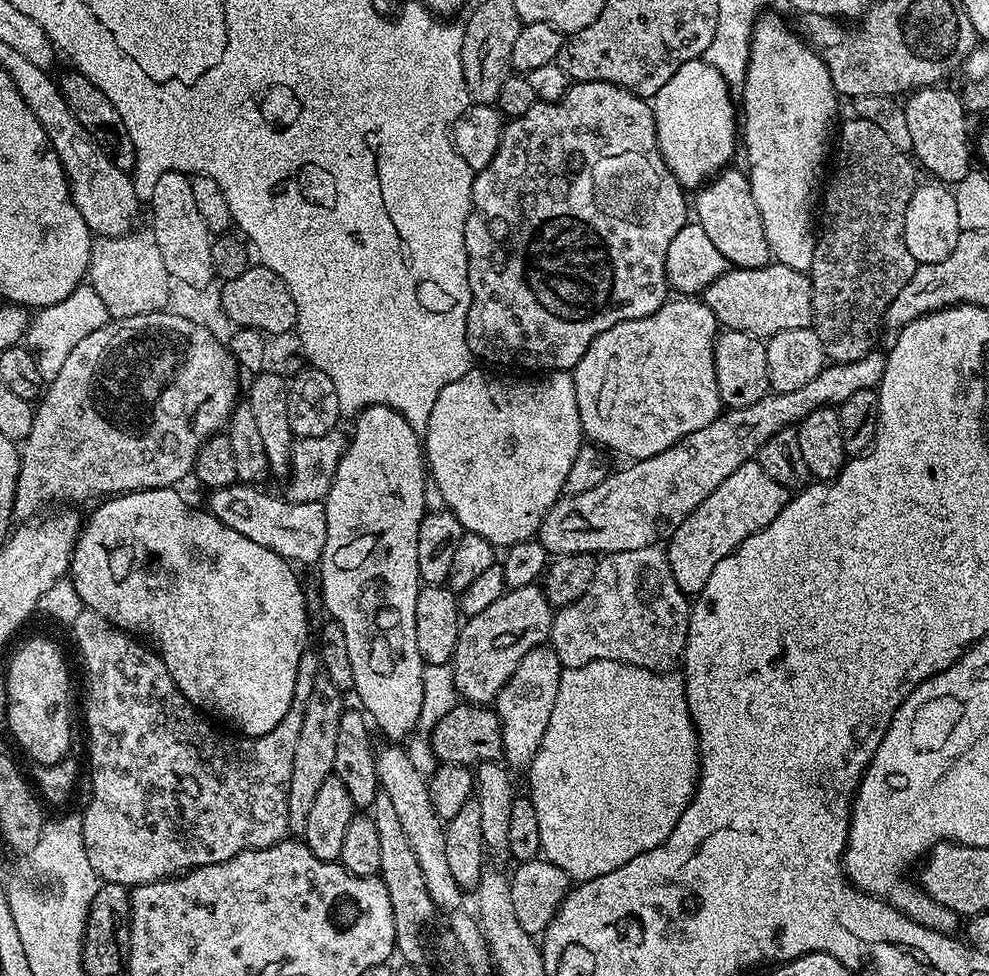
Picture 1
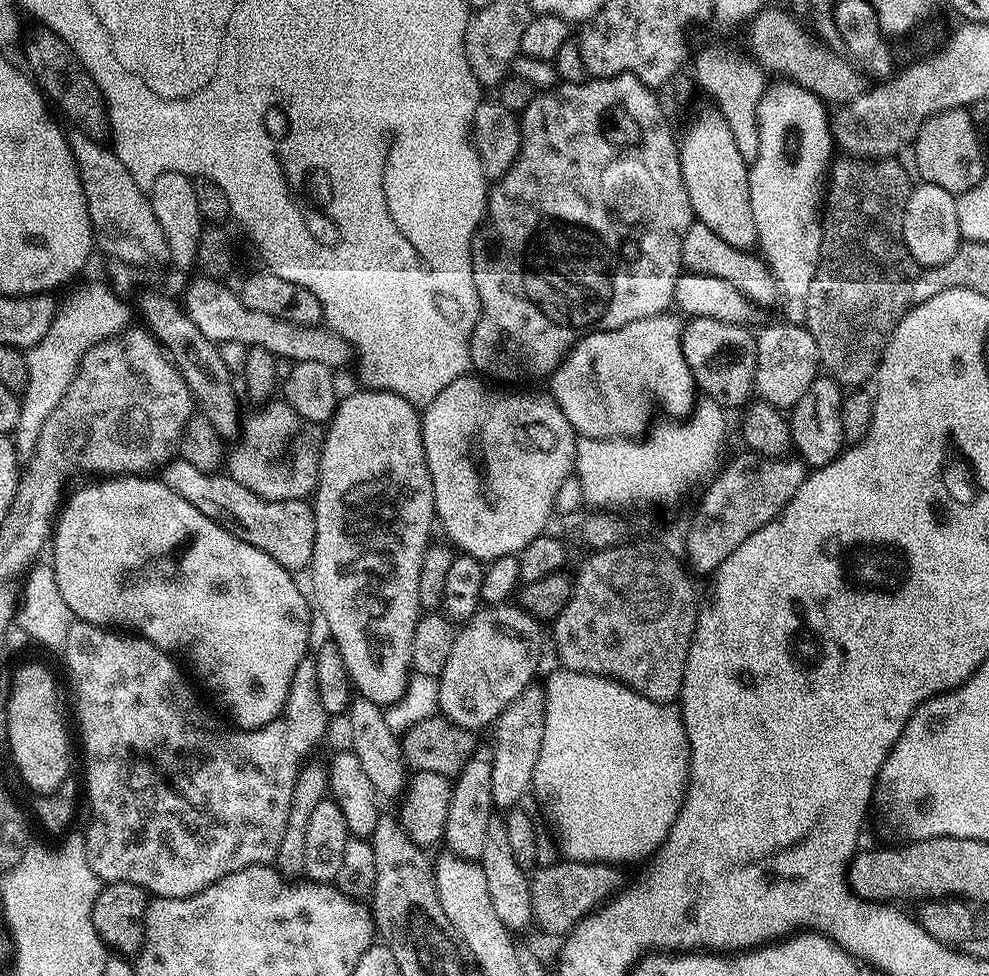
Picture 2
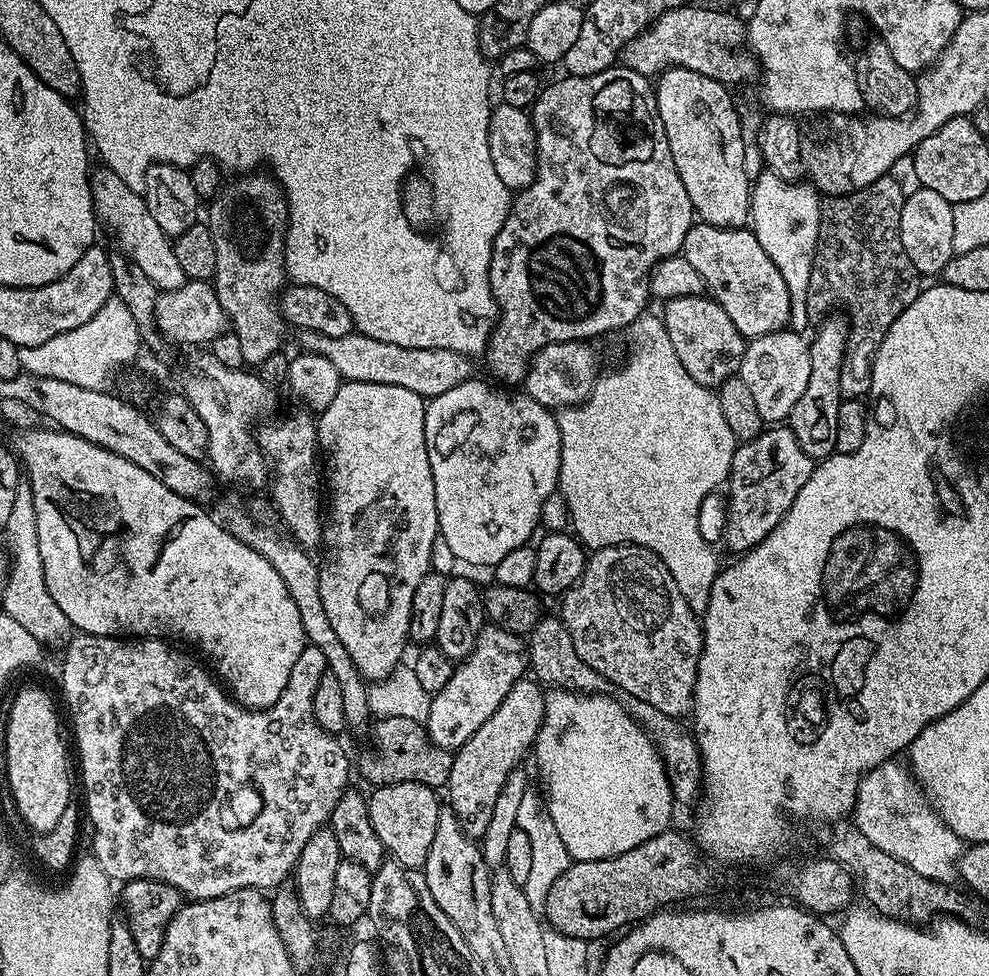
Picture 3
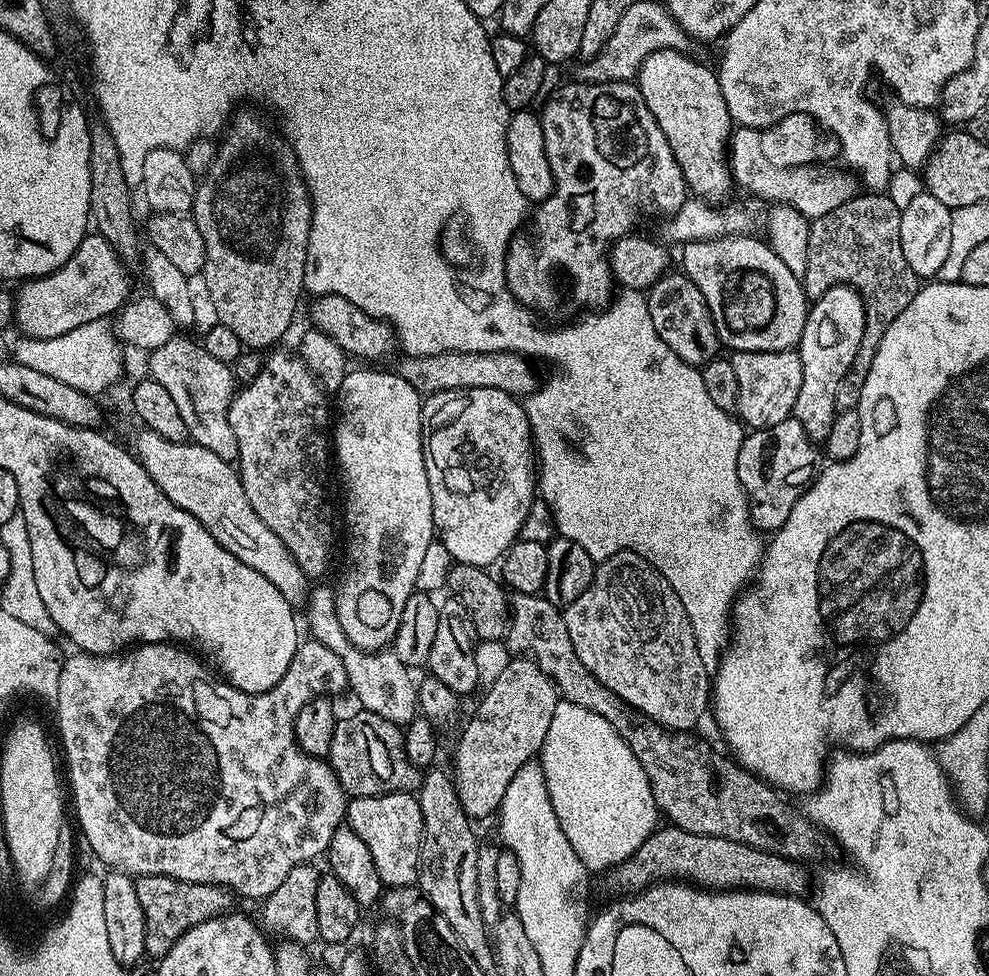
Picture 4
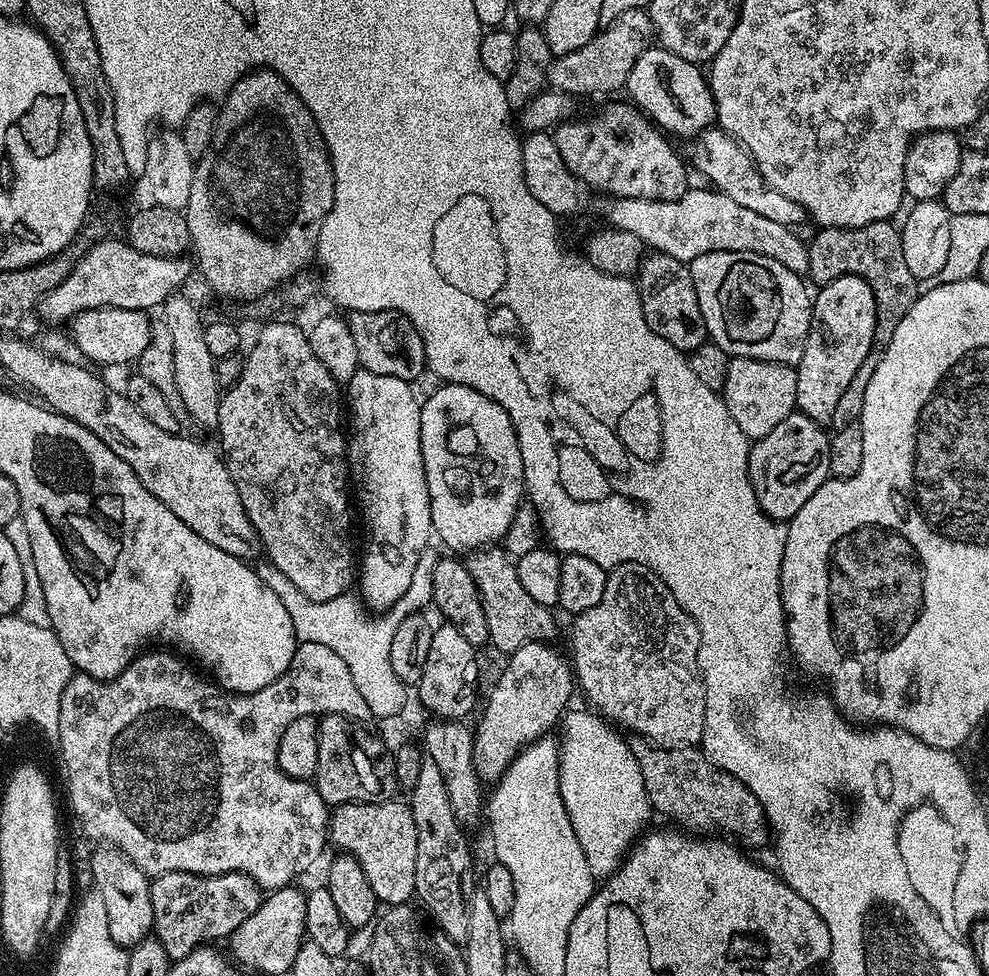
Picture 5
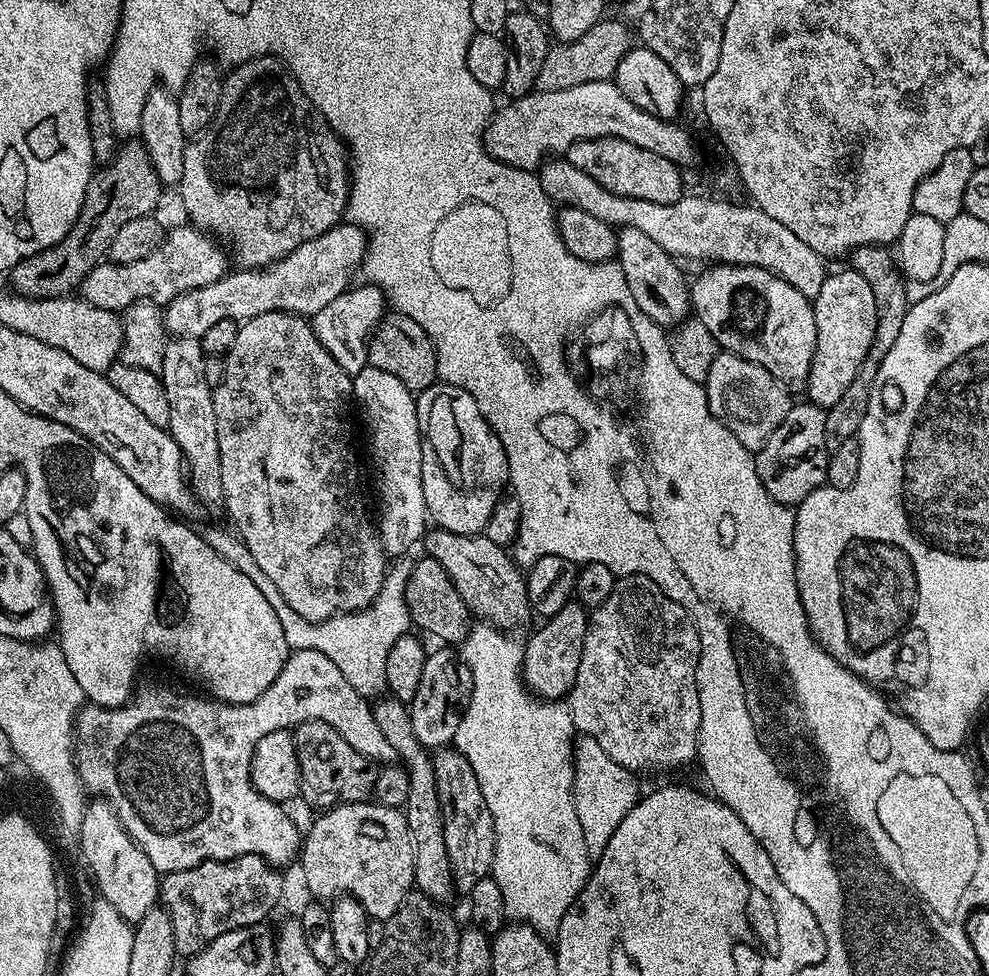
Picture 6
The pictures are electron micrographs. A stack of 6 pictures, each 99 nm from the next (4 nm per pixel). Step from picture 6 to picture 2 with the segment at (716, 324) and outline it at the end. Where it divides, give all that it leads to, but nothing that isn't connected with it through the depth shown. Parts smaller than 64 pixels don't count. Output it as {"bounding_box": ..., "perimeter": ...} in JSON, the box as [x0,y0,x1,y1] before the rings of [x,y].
{"bounding_box":[682,222,778,305],"perimeter":[[[694,222],[690,230],[686,230],[686,238],[682,238],[682,264],[689,272],[706,274],[714,278],[722,278],[735,286],[743,296],[747,296],[753,305],[777,303],[778,289],[767,263],[755,251],[735,248],[730,242],[722,242],[710,226]]]}

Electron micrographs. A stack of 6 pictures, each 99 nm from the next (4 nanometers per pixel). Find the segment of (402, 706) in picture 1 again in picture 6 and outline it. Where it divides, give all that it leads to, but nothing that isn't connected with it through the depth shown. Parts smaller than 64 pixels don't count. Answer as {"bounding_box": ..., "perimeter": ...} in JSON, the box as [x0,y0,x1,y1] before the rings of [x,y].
{"bounding_box":[351,366,430,557],"perimeter":[[[371,366],[351,379],[355,403],[364,407],[372,460],[376,463],[380,541],[389,557],[403,556],[423,541],[430,524],[426,494],[422,490],[422,425],[418,422],[416,396],[401,380],[394,378],[394,374],[386,374],[386,370]]]}

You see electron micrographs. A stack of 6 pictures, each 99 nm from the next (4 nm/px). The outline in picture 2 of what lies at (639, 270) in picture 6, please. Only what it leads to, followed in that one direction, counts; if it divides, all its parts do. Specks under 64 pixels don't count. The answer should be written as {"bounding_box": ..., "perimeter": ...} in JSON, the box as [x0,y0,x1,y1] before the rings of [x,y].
{"bounding_box":[680,316,756,410],"perimeter":[[[705,316],[691,317],[683,325],[680,334],[680,345],[684,347],[684,358],[688,361],[690,370],[696,379],[697,389],[707,399],[713,400],[725,410],[731,408],[743,409],[753,399],[756,386],[756,336],[748,333],[749,329],[743,324],[718,322]]]}

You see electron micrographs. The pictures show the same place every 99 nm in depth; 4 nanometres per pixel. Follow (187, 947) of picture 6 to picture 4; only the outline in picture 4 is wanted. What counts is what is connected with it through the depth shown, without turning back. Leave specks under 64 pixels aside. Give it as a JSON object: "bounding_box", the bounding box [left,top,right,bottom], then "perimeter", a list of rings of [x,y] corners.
{"bounding_box":[135,876,233,958],"perimeter":[[[169,876],[135,877],[138,902],[142,902],[142,914],[146,922],[145,953],[159,958],[172,949],[174,942],[194,926],[212,920],[216,916],[233,911],[233,893],[218,884],[191,884]]]}

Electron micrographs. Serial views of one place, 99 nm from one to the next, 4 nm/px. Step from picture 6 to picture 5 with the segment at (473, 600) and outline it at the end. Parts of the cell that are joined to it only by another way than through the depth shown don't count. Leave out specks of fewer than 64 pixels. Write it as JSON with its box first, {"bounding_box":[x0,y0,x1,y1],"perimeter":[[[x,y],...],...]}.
{"bounding_box":[466,546,556,654],"perimeter":[[[489,546],[471,553],[467,557],[466,567],[480,591],[491,647],[496,647],[503,654],[511,654],[518,650],[518,646],[526,646],[526,642],[555,641],[556,620],[552,617],[553,609],[542,606],[542,602],[534,602],[534,598],[522,590],[513,557],[503,547]]]}

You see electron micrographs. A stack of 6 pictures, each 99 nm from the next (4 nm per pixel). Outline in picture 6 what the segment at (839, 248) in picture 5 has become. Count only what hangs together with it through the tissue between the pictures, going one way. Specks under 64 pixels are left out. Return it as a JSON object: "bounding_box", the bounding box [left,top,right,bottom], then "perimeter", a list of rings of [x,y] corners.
{"bounding_box":[824,244,910,452],"perimeter":[[[871,244],[854,248],[850,253],[851,271],[862,274],[866,282],[870,282],[870,290],[874,290],[876,299],[876,329],[874,330],[874,342],[870,350],[866,350],[866,358],[862,358],[862,366],[858,366],[858,374],[854,374],[854,382],[842,393],[842,398],[834,402],[834,406],[826,409],[826,422],[824,433],[826,434],[826,446],[829,452],[838,450],[842,442],[853,439],[859,433],[862,426],[862,418],[866,418],[866,406],[872,400],[870,390],[874,386],[874,378],[878,378],[878,370],[882,366],[882,358],[890,354],[890,346],[894,346],[898,333],[902,330],[902,322],[906,322],[906,314],[910,307],[906,298],[906,277],[900,271],[900,265],[893,253],[887,247]]]}

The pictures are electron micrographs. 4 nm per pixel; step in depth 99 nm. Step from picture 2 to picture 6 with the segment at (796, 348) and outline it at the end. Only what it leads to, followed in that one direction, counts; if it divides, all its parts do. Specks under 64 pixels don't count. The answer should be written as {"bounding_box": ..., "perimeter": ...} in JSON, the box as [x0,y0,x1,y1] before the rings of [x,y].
{"bounding_box":[703,350,794,454],"perimeter":[[[723,350],[717,351],[714,362],[710,362],[710,374],[706,374],[703,386],[710,414],[754,454],[760,451],[768,436],[778,430],[794,403],[793,397],[788,397],[789,389],[762,365]]]}

